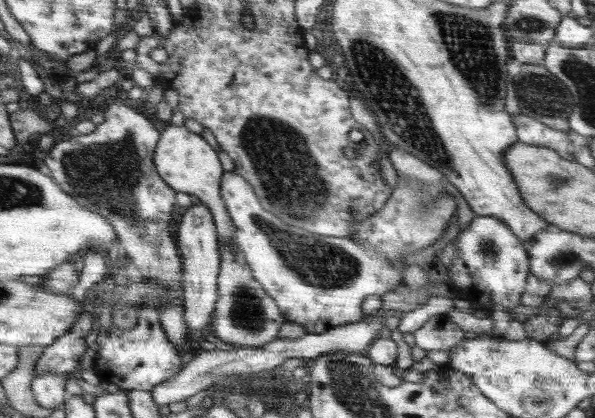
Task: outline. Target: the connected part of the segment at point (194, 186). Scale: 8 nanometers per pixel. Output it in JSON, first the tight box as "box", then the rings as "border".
{"box":[154,123,237,246],"border":[[[169,123],[162,132],[161,140],[157,150],[154,151],[154,164],[157,166],[158,174],[165,180],[166,185],[174,191],[188,193],[197,196],[203,204],[208,206],[212,212],[214,224],[220,242],[226,246],[235,244],[234,236],[237,228],[230,219],[229,209],[226,208],[225,200],[221,196],[221,179],[225,174],[222,164],[218,159],[218,153],[206,142],[204,137],[190,131],[186,126],[176,126]]]}

